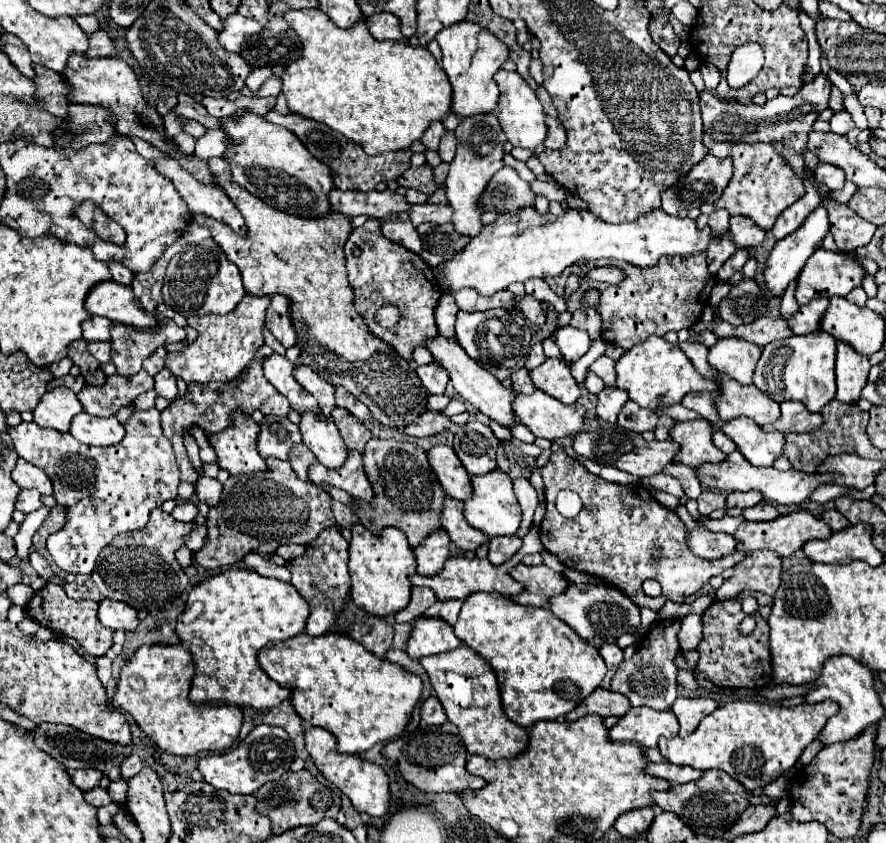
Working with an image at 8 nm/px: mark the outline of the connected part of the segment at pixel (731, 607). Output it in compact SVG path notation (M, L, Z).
M743 591L733 599L713 601L709 605L709 609L703 613L703 639L697 647L697 651L701 653L699 663L697 663L697 671L705 673L715 685L725 687L725 689L739 689L739 687L761 689L761 687L769 685L773 679L771 655L769 655L769 625L759 615L759 611L751 613L751 617L757 621L755 631L751 635L739 633L739 623L745 619L745 613L741 611L741 599L747 595L753 595L759 605L771 605L773 603L773 599L763 595L763 593Z

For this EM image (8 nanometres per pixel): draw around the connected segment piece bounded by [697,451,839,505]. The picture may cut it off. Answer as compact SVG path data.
M735 451L735 453L727 455L727 459L723 463L717 463L717 465L705 463L705 465L701 465L697 469L697 477L699 477L701 483L709 485L711 489L719 489L719 491L725 491L725 493L731 493L731 491L759 491L763 495L763 499L769 501L769 503L797 505L797 503L805 503L811 497L811 491L815 491L821 485L833 483L839 475L835 475L835 473L807 475L807 473L795 471L795 469L777 471L775 467L755 467L739 451Z

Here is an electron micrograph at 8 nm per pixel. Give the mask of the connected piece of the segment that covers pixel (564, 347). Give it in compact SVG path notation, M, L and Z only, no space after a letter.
M567 325L563 329L557 329L553 337L555 337L555 343L559 345L563 357L569 363L581 359L589 351L589 347L591 347L589 335L585 331L579 331L579 329L571 327L571 325Z

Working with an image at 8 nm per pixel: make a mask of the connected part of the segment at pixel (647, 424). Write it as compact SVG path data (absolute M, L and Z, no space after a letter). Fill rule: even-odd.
M627 401L621 411L619 411L619 419L617 423L629 431L635 433L643 433L643 431L655 431L657 427L657 413L651 409L643 409L639 407L635 401Z

